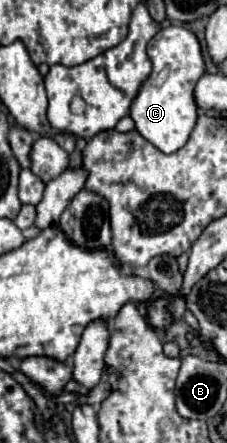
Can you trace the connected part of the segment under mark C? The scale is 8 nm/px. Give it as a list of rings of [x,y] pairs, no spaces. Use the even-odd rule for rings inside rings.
[[[168,26],[162,28],[148,42],[148,56],[154,64],[152,74],[140,86],[136,98],[130,106],[130,118],[134,120],[136,132],[152,142],[160,152],[174,154],[180,150],[196,124],[196,102],[194,102],[194,86],[198,78],[204,74],[204,58],[196,36],[184,26]]]

